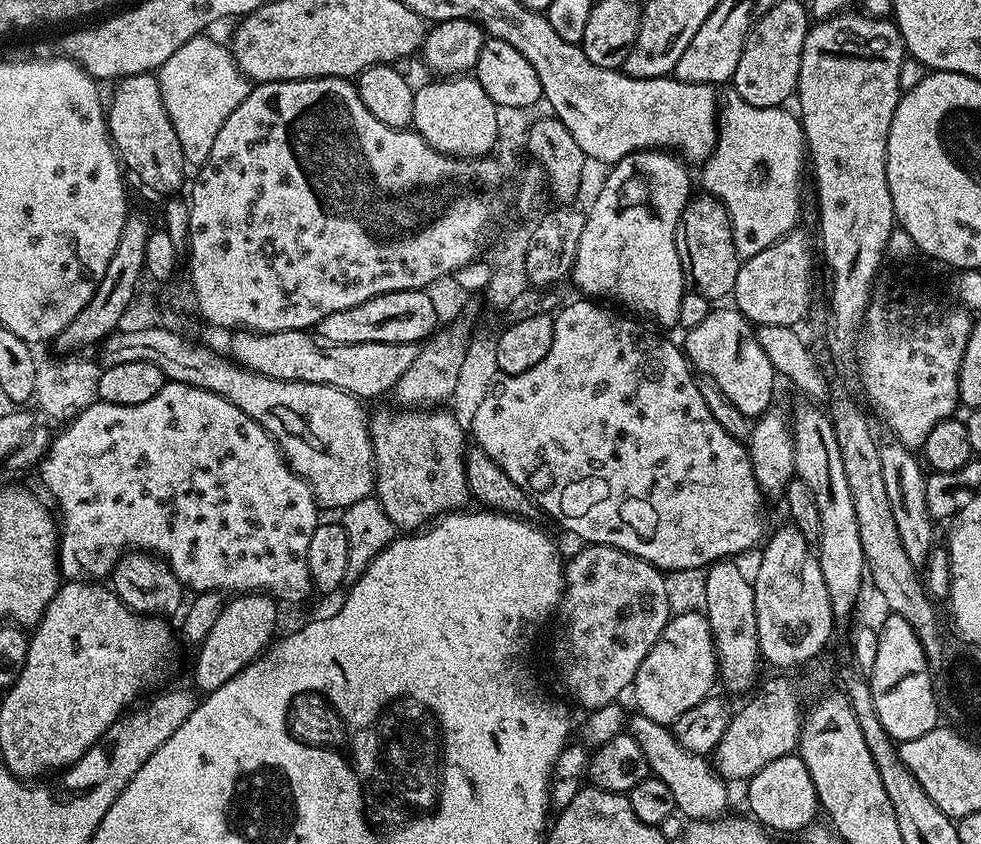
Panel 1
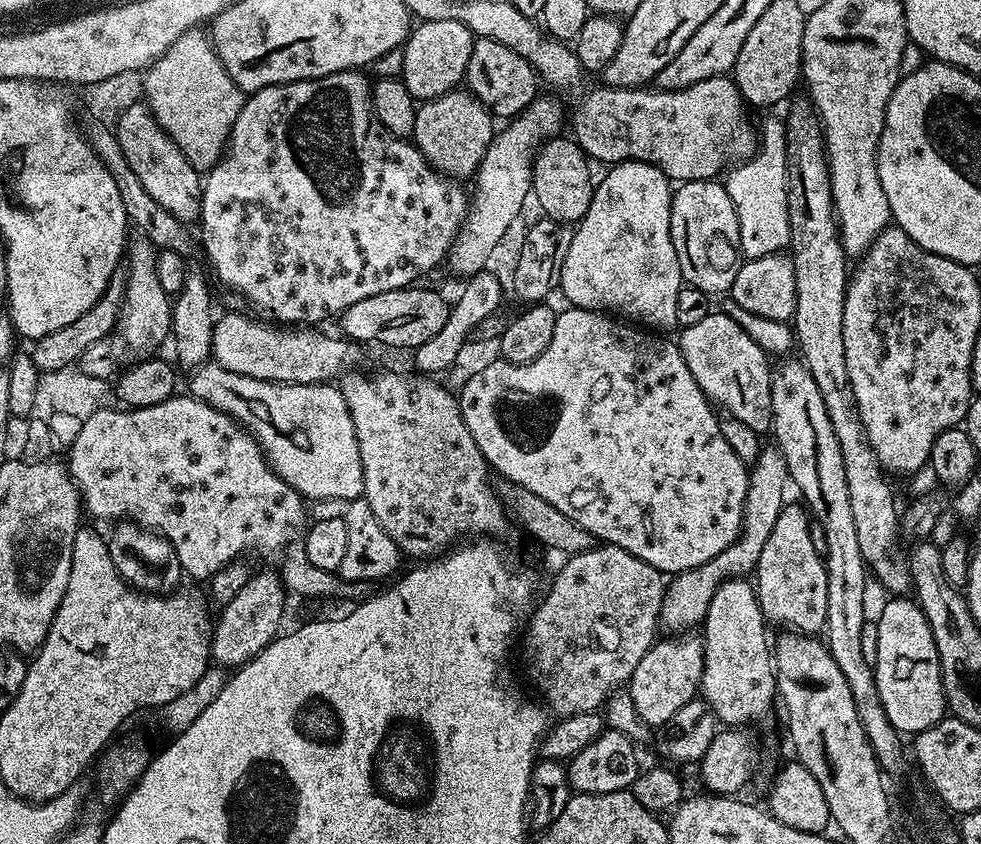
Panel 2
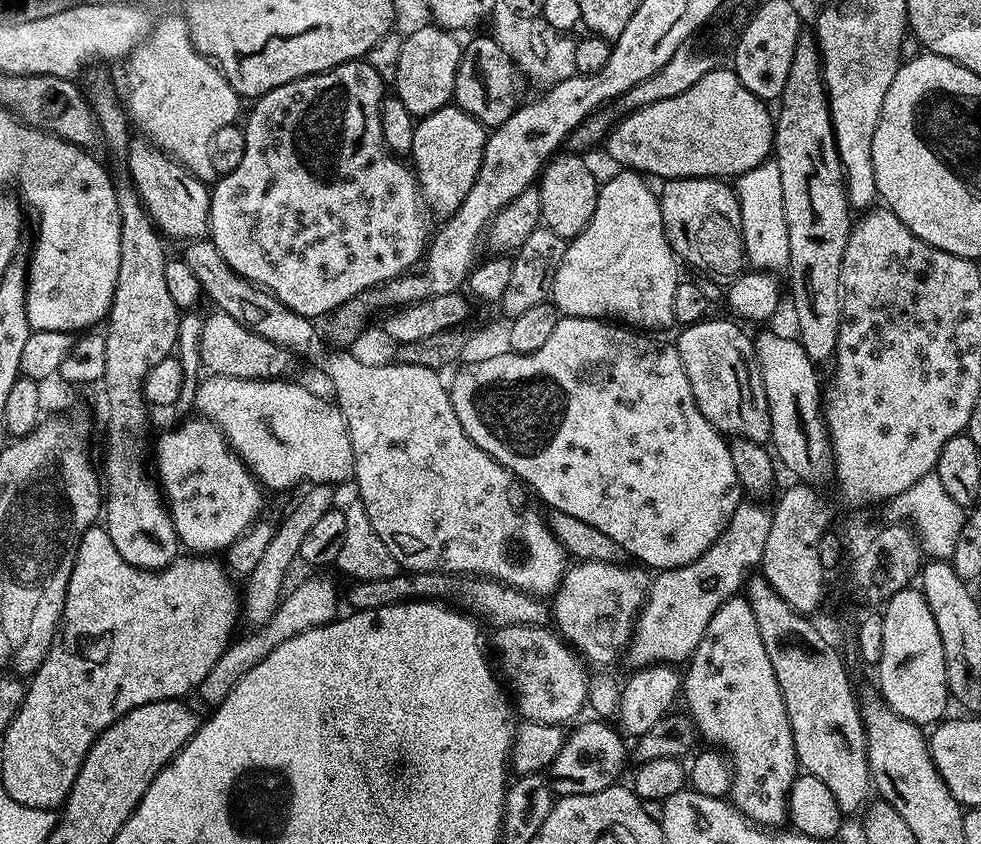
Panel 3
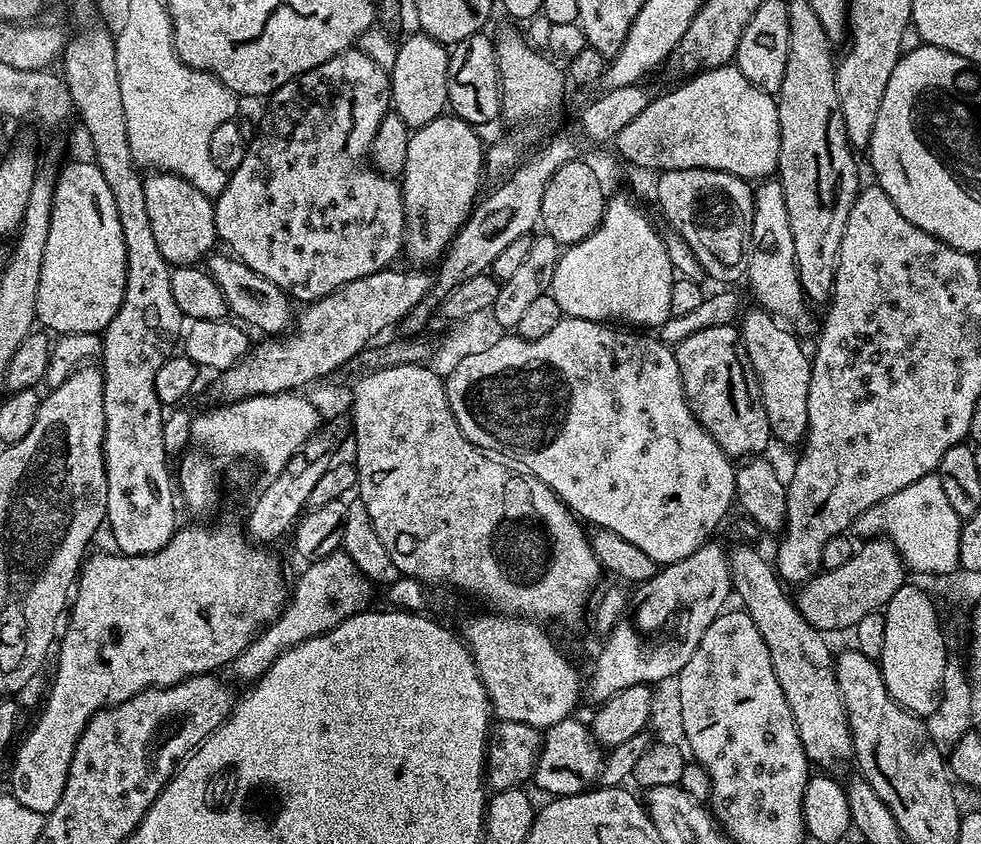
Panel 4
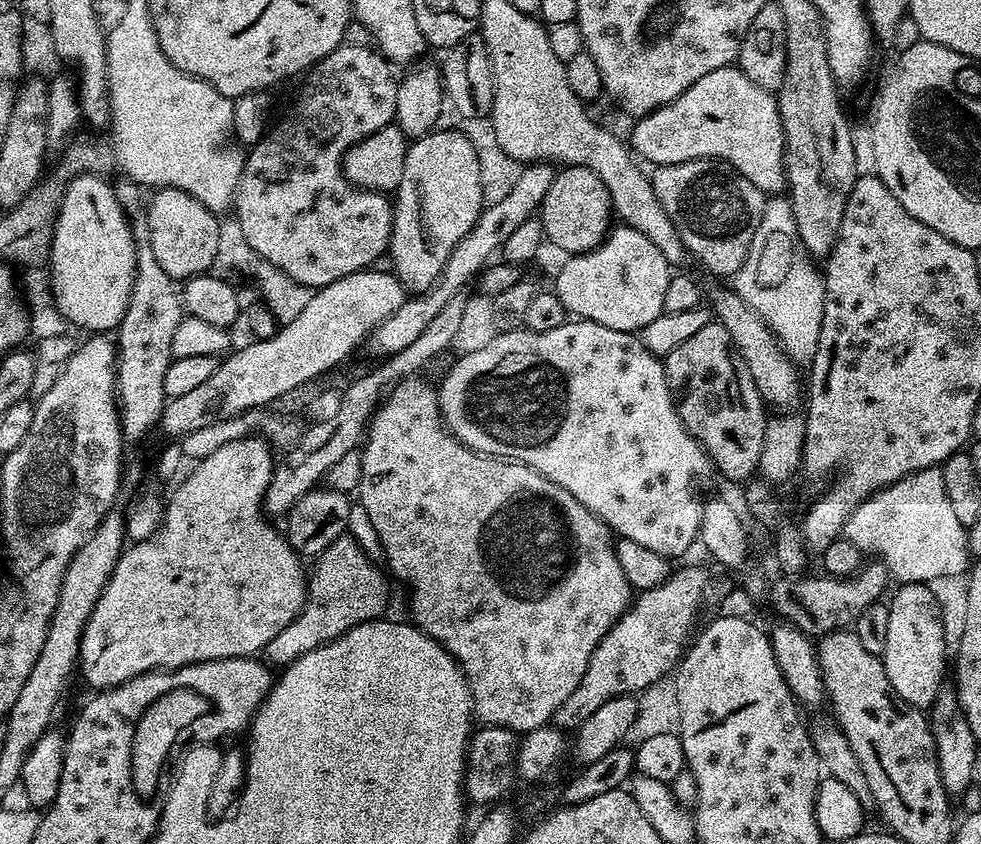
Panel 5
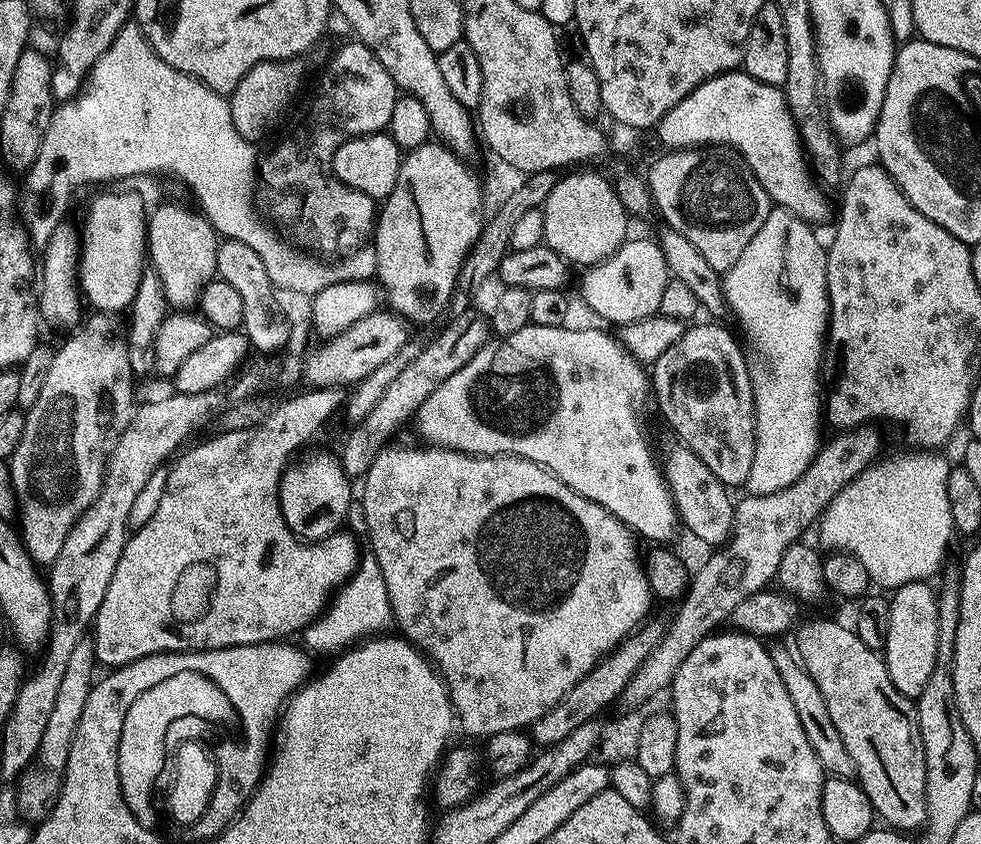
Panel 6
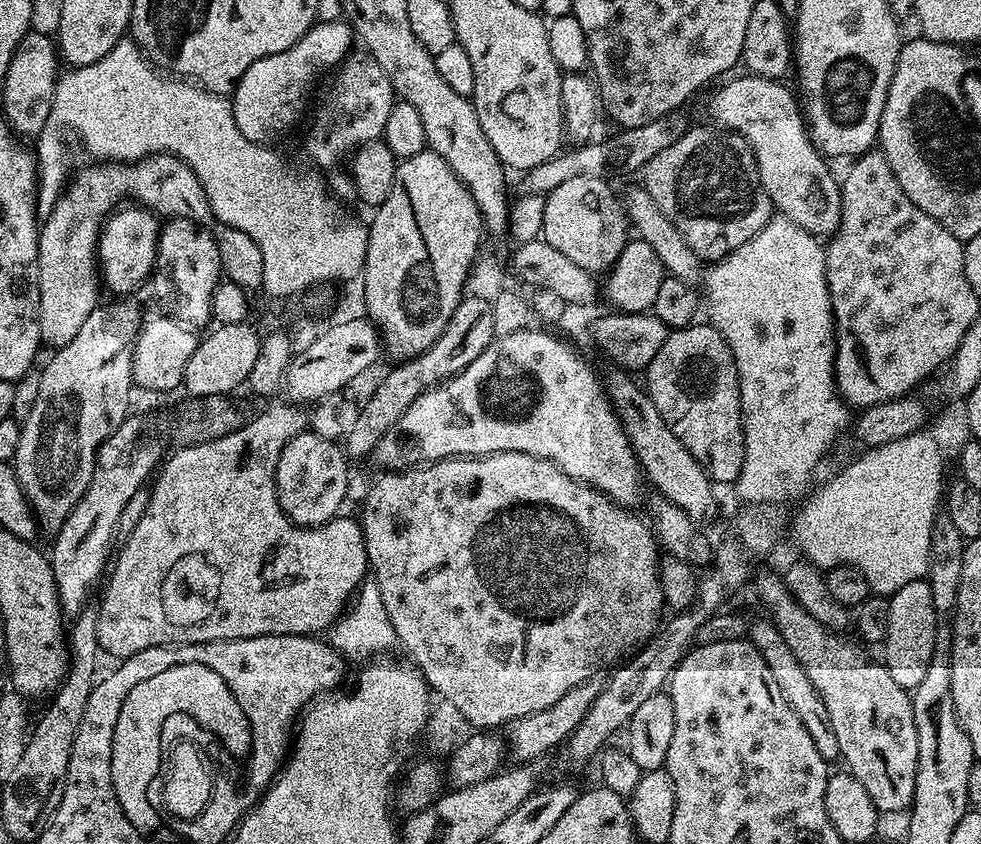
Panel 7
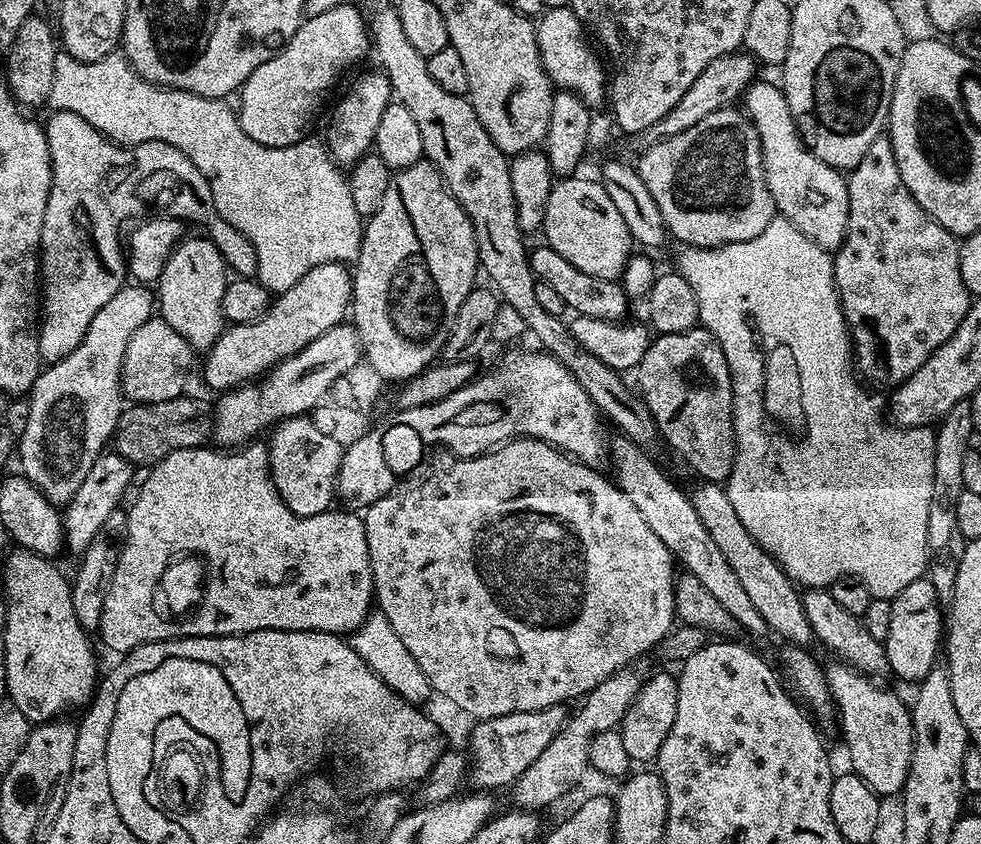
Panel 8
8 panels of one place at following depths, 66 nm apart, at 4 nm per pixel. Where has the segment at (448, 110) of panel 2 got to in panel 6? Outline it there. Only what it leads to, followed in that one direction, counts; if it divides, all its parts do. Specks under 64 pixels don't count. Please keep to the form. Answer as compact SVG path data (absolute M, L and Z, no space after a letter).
M439 142L411 149L404 157L402 170L398 170L394 190L390 190L378 208L374 229L375 279L386 293L387 307L413 325L432 324L440 315L445 315L452 293L458 288L460 269L486 227L481 177L475 176L464 164L467 163L461 157Z

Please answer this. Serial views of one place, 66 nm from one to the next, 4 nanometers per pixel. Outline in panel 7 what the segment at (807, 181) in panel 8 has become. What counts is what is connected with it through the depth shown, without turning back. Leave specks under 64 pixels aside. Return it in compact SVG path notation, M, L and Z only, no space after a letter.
M743 74L737 80L724 84L708 100L708 112L717 125L731 128L742 134L746 142L750 142L752 153L758 166L758 174L768 197L772 199L772 207L790 222L802 226L817 238L831 237L840 225L840 184L838 176L828 169L829 161L816 151L812 138L808 135L806 117L802 111L801 101L797 93L787 88L787 83L779 80L767 80L761 76Z

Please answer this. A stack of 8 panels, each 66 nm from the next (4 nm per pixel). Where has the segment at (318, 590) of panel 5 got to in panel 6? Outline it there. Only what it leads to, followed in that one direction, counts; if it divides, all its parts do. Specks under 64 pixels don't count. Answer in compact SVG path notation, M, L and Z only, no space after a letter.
M370 552L365 553L346 583L341 584L333 593L323 612L302 632L303 645L313 653L339 653L362 639L370 638L387 631L393 623L392 607L386 594L386 582L381 567Z

